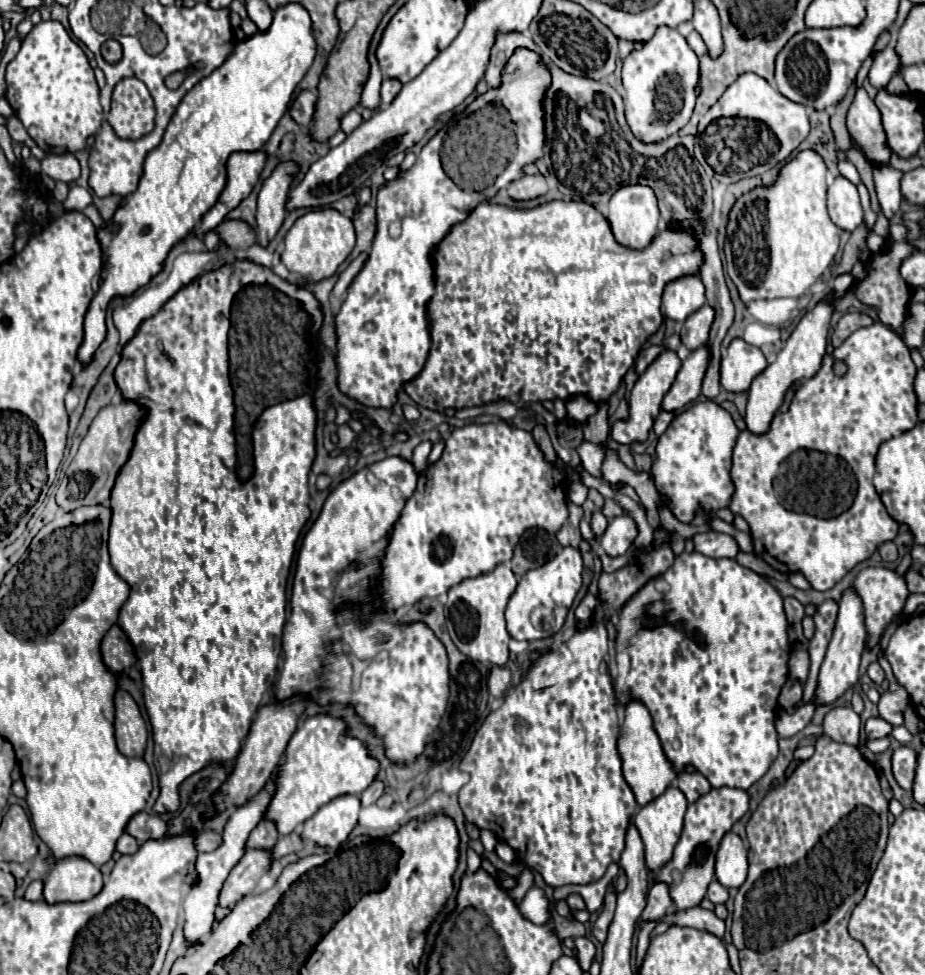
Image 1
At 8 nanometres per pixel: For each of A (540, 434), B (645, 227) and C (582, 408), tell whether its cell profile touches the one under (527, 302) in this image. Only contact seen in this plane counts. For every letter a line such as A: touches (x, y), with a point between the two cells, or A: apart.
A: apart
B: touches (620, 243)
C: touches (585, 395)

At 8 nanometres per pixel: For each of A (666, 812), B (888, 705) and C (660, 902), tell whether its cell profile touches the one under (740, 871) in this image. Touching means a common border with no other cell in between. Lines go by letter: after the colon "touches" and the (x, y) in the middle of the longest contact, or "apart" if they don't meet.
A: apart
B: apart
C: apart

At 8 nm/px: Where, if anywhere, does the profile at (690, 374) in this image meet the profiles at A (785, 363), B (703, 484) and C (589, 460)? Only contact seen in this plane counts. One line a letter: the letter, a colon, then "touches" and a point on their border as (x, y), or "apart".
A: apart
B: touches (686, 407)
C: apart

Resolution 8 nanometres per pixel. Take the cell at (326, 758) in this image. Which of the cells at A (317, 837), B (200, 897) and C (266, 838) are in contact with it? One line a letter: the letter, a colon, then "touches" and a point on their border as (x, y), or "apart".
A: touches (329, 801)
B: touches (270, 799)
C: touches (274, 824)

